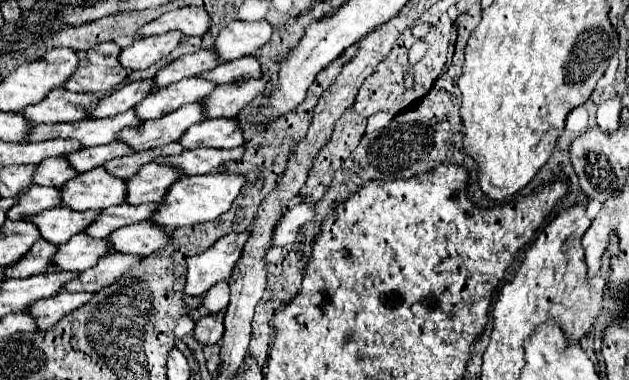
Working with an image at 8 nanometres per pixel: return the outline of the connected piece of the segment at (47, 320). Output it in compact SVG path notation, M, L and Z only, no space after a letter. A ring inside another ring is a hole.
M59 292L59 296L51 296L51 300L39 300L39 304L31 304L27 314L35 316L39 330L47 330L55 322L59 322L67 312L83 306L87 300L91 300L91 294L87 292L79 292L79 294Z

